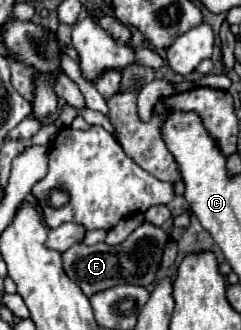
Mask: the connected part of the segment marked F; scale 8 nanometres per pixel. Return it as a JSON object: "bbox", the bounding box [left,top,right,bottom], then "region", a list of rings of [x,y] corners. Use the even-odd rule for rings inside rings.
{"bbox":[63,221,171,297],"region":[[[145,221],[119,245],[75,243],[63,253],[63,267],[65,267],[65,273],[83,289],[87,297],[91,297],[97,291],[121,285],[121,283],[149,287],[157,279],[161,257],[169,241],[171,241],[171,235],[165,229]]]}

